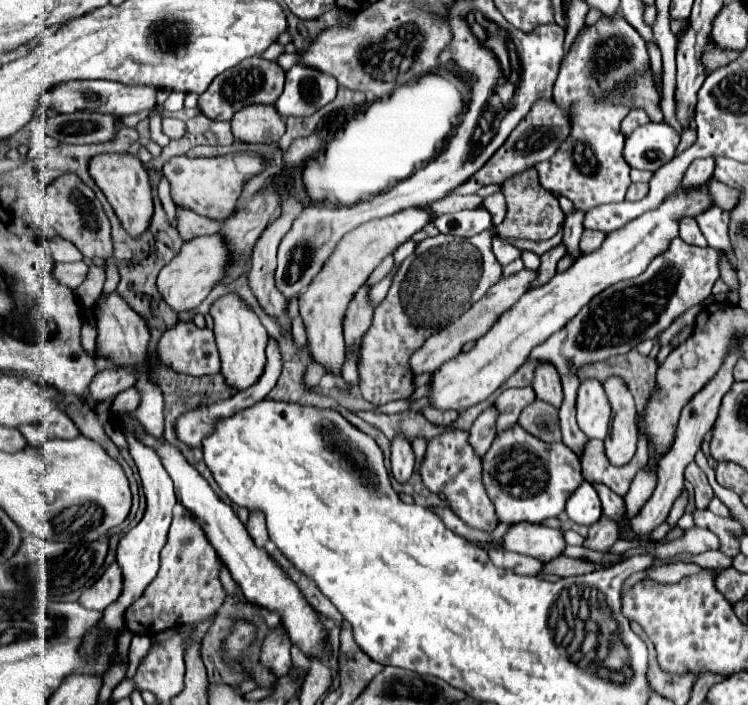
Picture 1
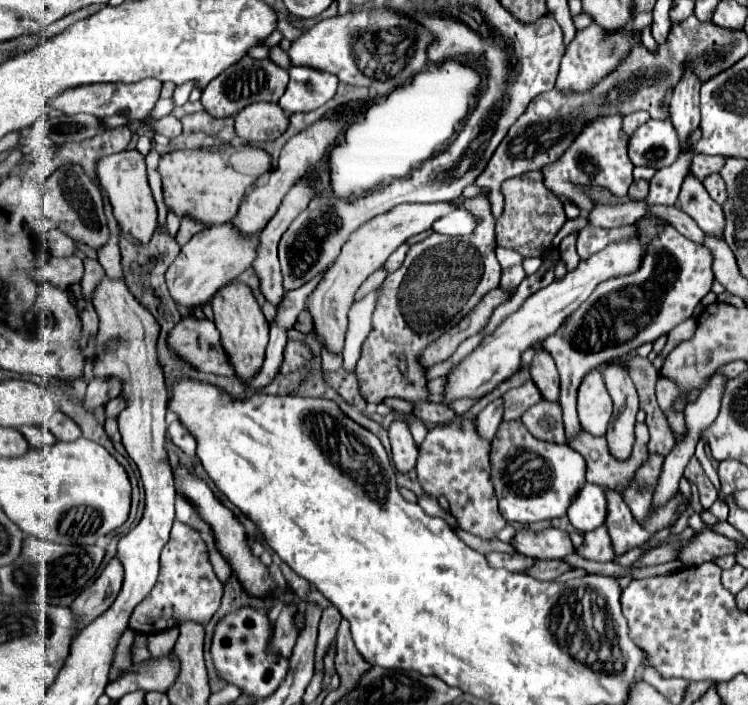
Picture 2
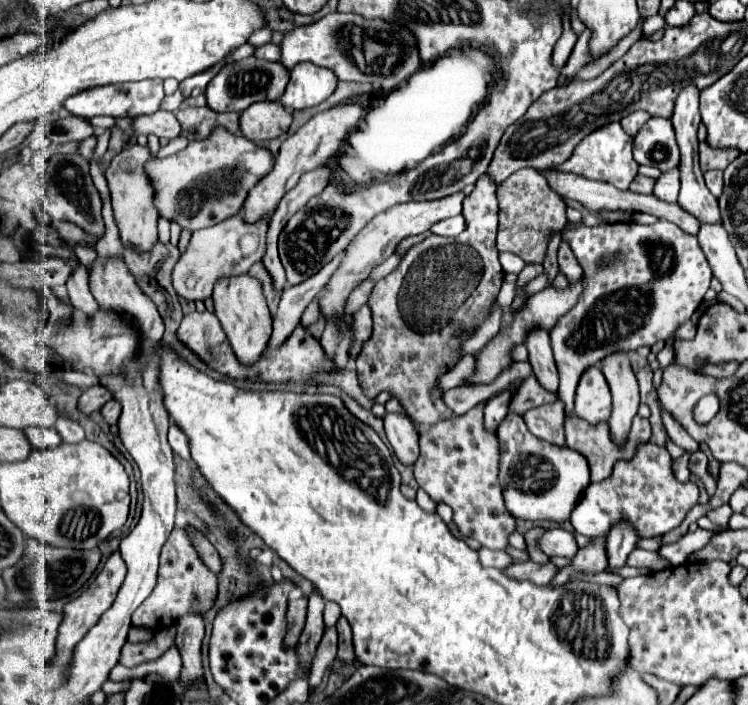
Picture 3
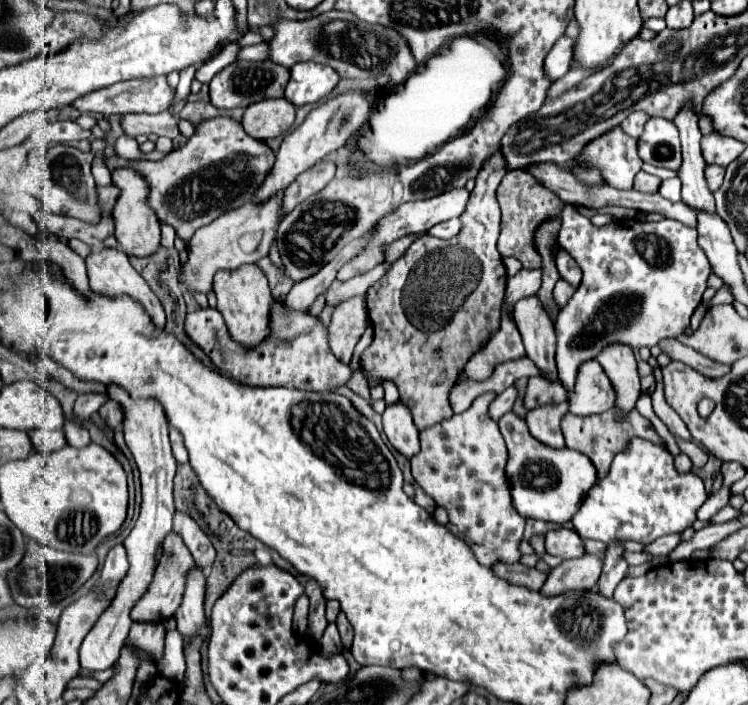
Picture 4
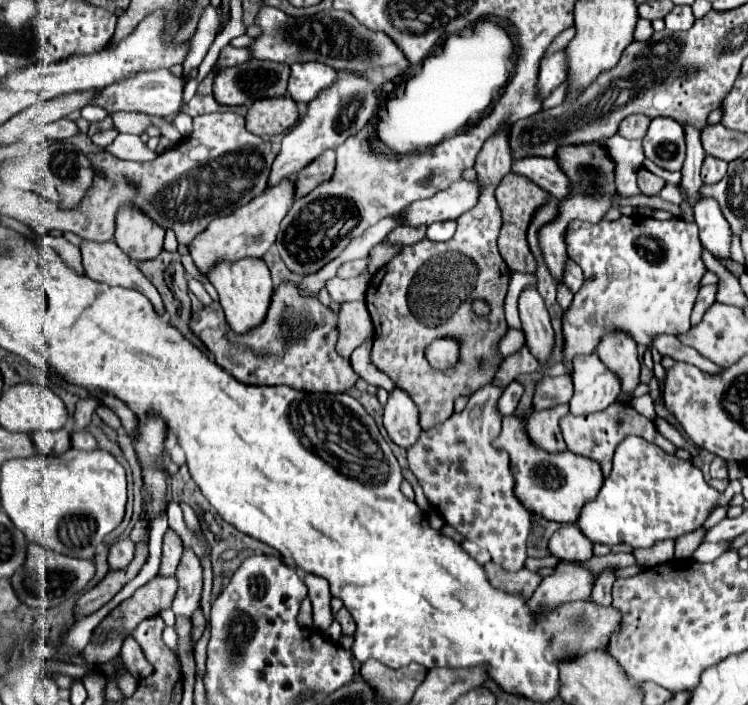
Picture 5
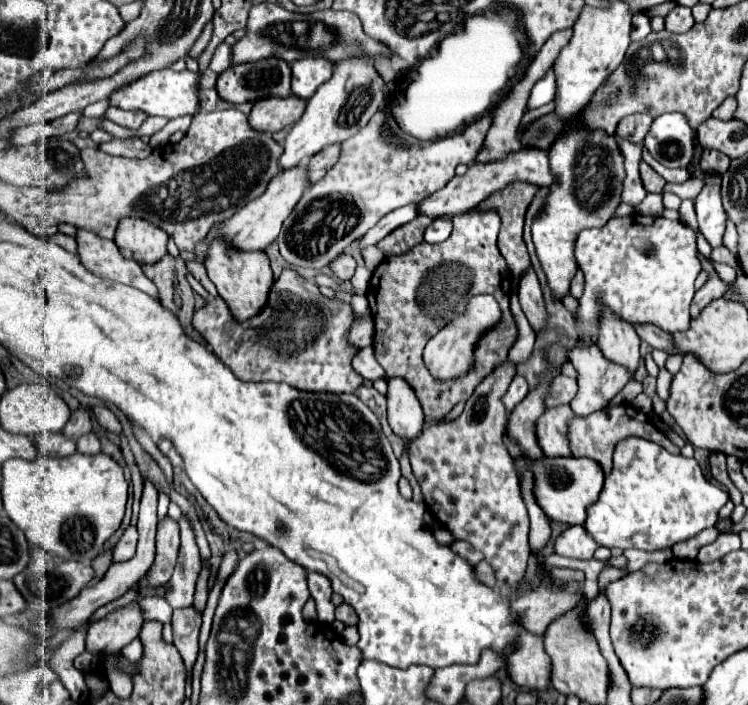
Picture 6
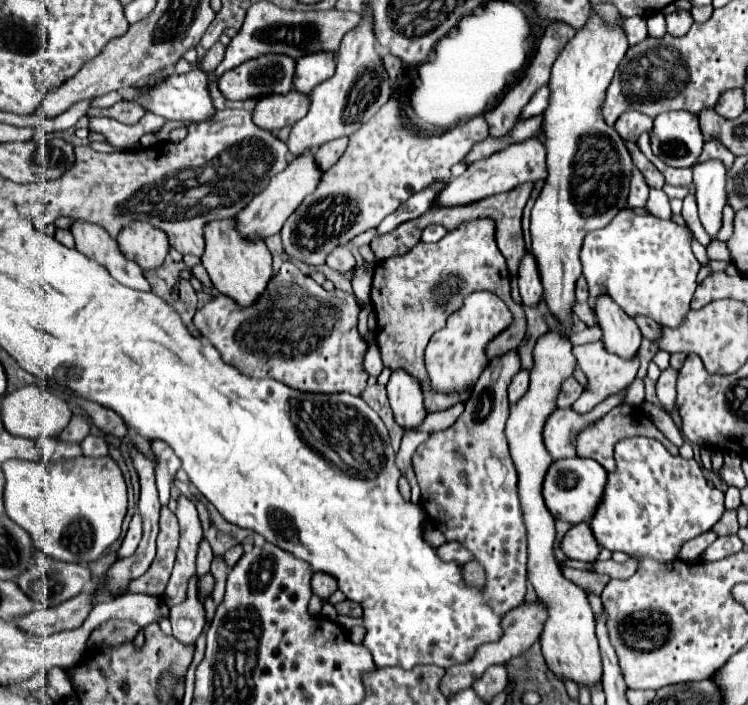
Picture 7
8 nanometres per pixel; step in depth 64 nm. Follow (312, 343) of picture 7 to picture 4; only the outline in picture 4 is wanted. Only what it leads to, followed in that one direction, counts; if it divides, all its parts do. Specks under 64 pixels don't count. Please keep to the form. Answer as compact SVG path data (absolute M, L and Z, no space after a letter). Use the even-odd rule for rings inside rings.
M274 300L270 314L270 334L262 340L260 346L244 348L242 344L236 344L216 308L204 308L188 314L186 332L208 354L212 364L238 384L290 386L298 390L322 392L346 386L352 378L352 368L342 364L330 352L328 326L308 310L292 312L292 308L284 308L284 300Z

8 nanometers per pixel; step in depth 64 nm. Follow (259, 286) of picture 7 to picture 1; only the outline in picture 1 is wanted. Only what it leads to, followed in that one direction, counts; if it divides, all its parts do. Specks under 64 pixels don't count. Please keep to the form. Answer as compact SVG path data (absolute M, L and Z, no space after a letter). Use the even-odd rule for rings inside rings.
M236 292L218 298L212 304L210 314L214 318L214 334L216 334L216 344L222 360L222 374L226 382L238 390L252 386L260 378L266 364L266 354L264 354L268 344L266 328L262 326L256 312Z

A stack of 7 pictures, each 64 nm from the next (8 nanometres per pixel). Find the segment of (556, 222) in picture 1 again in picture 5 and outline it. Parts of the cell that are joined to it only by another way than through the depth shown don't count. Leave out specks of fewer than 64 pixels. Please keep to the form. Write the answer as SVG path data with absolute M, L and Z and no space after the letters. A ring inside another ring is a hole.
M514 174L504 176L496 188L496 200L498 200L498 206L502 210L502 222L504 222L497 239L497 245L504 262L508 264L508 268L512 272L522 272L522 274L530 272L532 274L536 270L536 260L530 254L528 242L526 242L526 228L530 224L534 210L540 204L544 204L546 196L548 194L540 186L536 186L532 180L526 180L524 176L514 176Z

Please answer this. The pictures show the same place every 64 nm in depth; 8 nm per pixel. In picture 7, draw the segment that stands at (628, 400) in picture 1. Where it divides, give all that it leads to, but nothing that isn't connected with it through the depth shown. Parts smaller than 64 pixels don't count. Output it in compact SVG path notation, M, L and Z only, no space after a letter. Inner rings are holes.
M600 296L600 300L596 300L596 318L604 332L602 342L608 352L622 358L634 358L642 342L642 332L634 318L628 316L610 296Z

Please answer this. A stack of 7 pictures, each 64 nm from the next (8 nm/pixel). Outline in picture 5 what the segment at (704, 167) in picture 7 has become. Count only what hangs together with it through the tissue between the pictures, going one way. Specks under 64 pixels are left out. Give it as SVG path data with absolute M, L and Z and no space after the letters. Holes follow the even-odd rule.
M710 196L696 200L694 204L694 222L700 228L700 242L716 258L730 258L730 228L720 212L720 204Z

